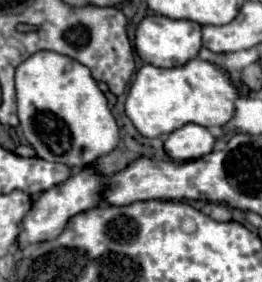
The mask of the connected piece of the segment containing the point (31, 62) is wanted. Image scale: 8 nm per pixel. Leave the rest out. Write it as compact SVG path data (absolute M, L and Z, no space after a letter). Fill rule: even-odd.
M36 52L16 68L16 98L18 98L18 118L26 140L34 146L36 156L48 162L60 162L68 168L80 168L92 164L96 158L110 154L118 146L118 125L100 92L96 80L86 66L72 62L56 52Z

